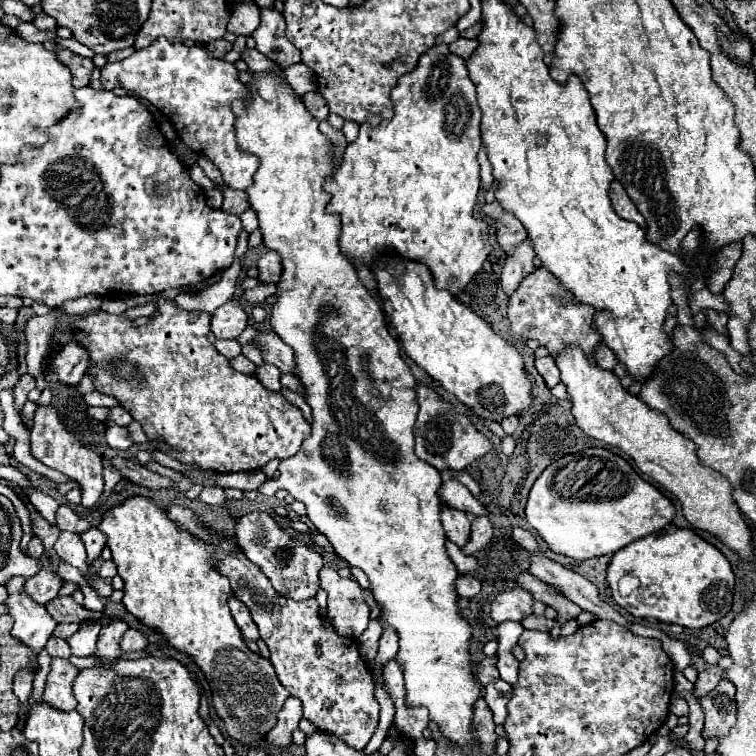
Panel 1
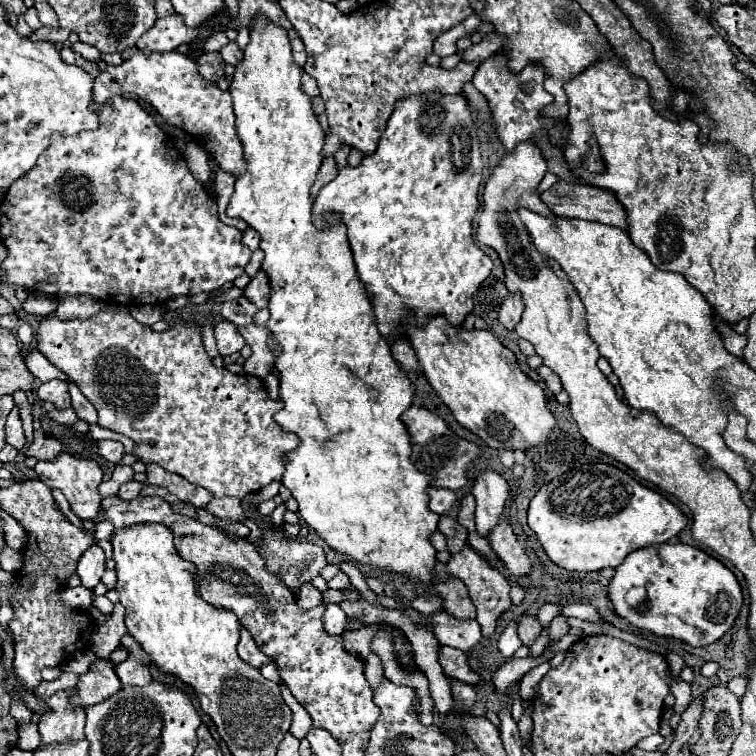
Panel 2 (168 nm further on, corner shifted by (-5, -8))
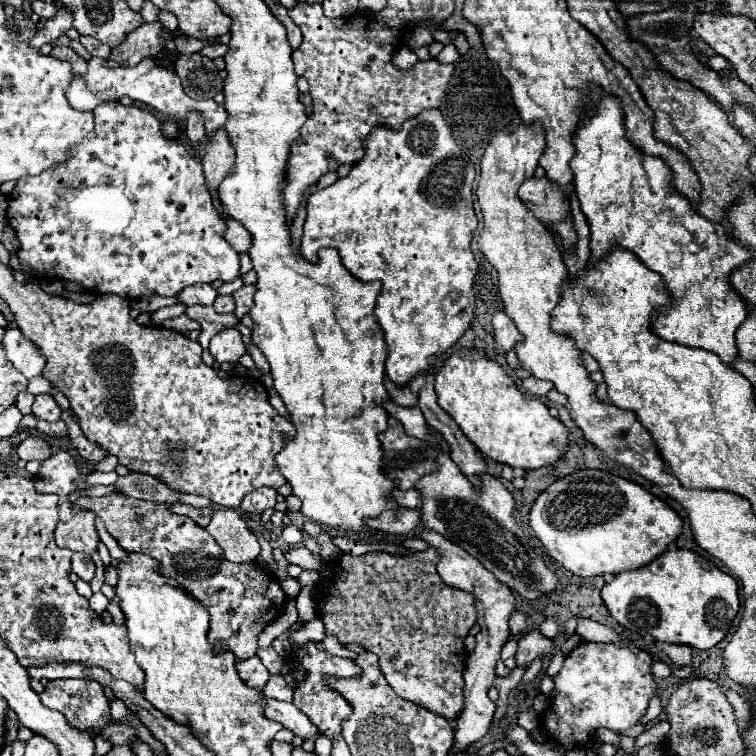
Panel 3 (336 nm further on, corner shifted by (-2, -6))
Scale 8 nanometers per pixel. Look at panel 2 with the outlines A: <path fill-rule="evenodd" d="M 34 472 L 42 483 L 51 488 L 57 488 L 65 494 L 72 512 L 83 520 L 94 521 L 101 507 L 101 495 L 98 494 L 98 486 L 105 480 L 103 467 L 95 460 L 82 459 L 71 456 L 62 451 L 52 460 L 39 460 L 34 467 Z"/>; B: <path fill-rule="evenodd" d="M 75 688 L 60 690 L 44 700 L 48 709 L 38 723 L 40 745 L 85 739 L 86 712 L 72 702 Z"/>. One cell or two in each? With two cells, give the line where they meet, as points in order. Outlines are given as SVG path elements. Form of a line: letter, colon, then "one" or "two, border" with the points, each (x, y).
A: one
B: one

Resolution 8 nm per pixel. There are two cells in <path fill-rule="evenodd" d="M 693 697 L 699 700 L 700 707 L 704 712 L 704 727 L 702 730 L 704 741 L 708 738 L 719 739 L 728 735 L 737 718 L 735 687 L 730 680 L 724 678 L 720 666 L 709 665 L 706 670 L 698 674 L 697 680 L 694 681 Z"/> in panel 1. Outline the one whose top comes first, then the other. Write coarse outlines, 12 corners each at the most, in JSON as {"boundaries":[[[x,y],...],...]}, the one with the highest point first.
{"boundaries":[[[709,665],[694,681],[693,697],[700,701],[723,678],[720,666]],[[723,678],[699,701],[702,738],[728,735],[737,718],[735,687]]]}

